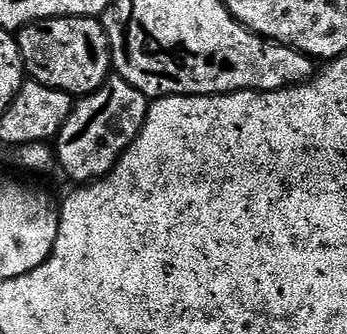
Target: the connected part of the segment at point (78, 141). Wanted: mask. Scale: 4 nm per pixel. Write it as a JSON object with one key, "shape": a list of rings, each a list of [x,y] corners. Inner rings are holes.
{"shape":[[[118,76],[108,77],[101,88],[82,95],[72,105],[69,120],[65,120],[59,137],[53,142],[60,168],[75,184],[90,184],[106,178],[141,132],[147,119],[148,105],[147,95]]]}

